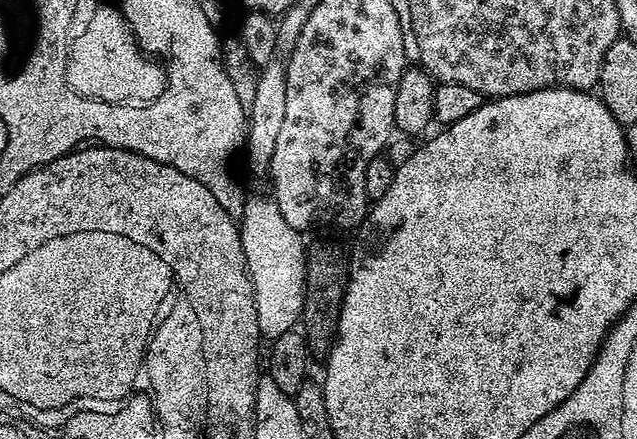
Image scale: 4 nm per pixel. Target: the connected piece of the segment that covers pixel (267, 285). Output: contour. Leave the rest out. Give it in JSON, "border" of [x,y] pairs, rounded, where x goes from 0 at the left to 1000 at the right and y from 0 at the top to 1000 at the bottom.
{"border":[[[389,446],[381,462],[381,487],[375,513],[378,563],[385,572],[388,624],[397,654],[400,697],[403,699],[403,745],[414,770],[430,772],[443,759],[458,756],[471,738],[476,718],[476,658],[482,624],[482,579],[479,549],[474,549],[471,524],[454,517],[447,508],[447,490],[435,472],[435,462],[424,446]]]}

